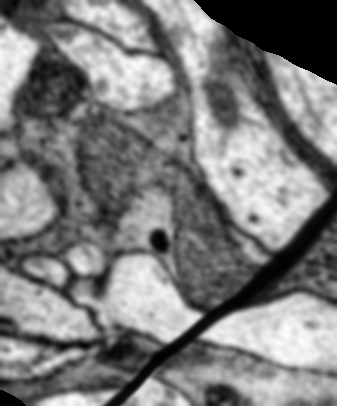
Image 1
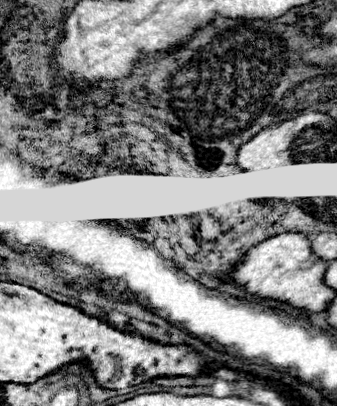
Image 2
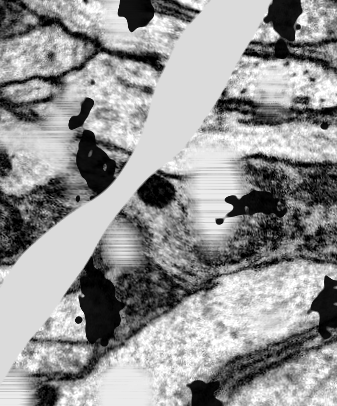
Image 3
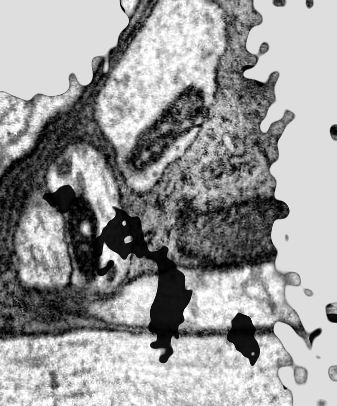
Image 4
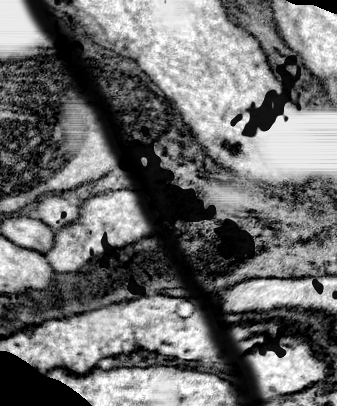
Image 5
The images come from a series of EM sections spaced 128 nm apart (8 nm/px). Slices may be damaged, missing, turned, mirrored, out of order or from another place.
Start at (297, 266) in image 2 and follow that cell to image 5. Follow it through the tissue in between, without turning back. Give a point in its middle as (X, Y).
(117, 218)

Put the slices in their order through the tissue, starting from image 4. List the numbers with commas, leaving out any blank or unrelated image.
4, 1, 3, 5, 2

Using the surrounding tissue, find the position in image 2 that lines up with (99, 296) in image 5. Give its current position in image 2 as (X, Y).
(237, 340)

